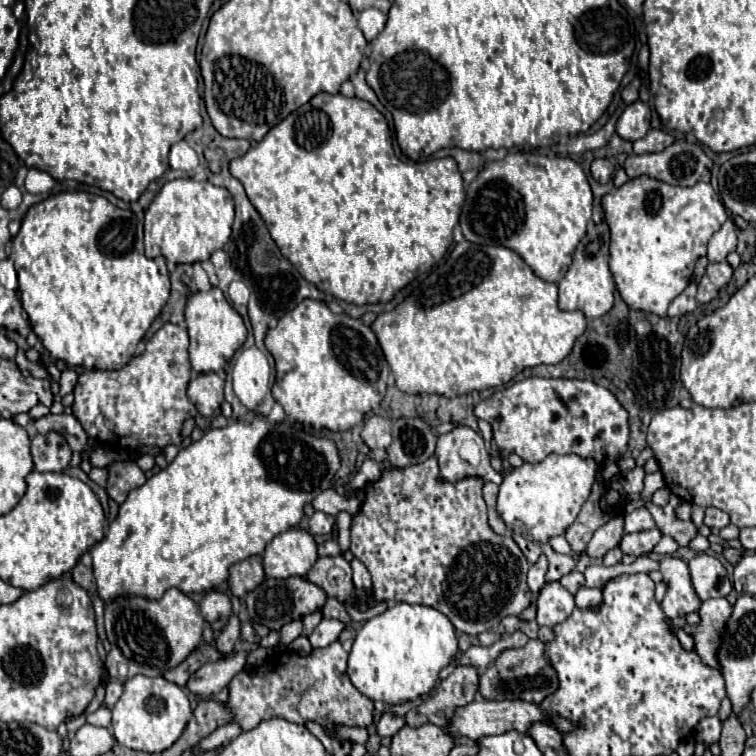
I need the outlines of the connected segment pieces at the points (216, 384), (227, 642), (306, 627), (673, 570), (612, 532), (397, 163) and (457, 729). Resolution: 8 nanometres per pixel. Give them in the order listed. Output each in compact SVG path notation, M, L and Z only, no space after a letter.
M215 372L197 374L189 382L187 396L197 406L199 414L213 416L223 402L223 378Z
M231 616L229 618L229 624L223 628L223 632L219 634L219 638L215 640L219 654L221 656L231 654L233 648L237 646L237 640L239 640L239 618L237 616Z
M316 611L310 615L307 615L303 618L303 631L302 635L308 637L314 628L319 624L322 620L323 615L321 611Z
M665 556L659 562L659 566L661 566L659 570L663 574L663 582L667 586L667 594L661 602L665 616L677 618L697 612L701 600L699 596L695 596L695 588L691 588L691 576L687 564L675 556Z
M613 514L611 520L607 524L603 524L603 528L599 528L591 542L587 544L587 554L591 558L599 558L605 556L609 550L619 546L619 540L623 540L625 536L625 528L623 528L623 514Z
M321 92L313 96L305 106L301 106L297 112L289 114L279 126L271 128L267 136L251 148L245 156L235 158L229 164L231 174L245 186L245 192L251 200L251 204L257 208L261 218L265 220L271 238L277 242L281 254L299 270L299 274L315 284L319 290L335 296L337 300L345 300L351 304L373 304L373 302L389 302L393 296L403 290L409 282L413 282L419 274L431 270L433 264L437 264L449 246L453 244L453 228L459 222L461 206L465 200L465 186L461 172L451 158L437 158L437 160L427 160L427 164L405 164L399 160L393 152L393 142L391 142L391 130L385 120L385 116L367 100L361 98L345 98L341 94L327 94Z
M481 700L481 702L471 702L463 708L457 708L455 716L453 716L453 724L447 726L447 732L451 736L467 736L471 740L479 740L481 736L489 736L489 734L503 734L507 730L519 730L519 732L527 732L527 728L531 728L531 724L537 722L545 722L549 726L555 726L561 732L573 732L575 724L555 712L543 712L543 708L539 704L531 704L525 700L503 700L503 702L489 702L489 700Z

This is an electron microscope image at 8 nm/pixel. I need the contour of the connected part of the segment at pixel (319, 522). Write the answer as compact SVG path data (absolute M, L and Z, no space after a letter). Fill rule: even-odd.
M315 512L311 518L309 518L309 532L315 536L315 534L331 534L333 530L333 524L335 524L335 518L325 514L325 512Z

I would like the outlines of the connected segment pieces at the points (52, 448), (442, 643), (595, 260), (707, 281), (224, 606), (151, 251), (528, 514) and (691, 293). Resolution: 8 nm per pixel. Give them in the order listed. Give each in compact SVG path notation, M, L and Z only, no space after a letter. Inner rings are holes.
M59 432L37 434L31 442L31 456L37 472L63 472L71 462L71 448Z
M399 602L357 630L349 652L347 674L353 686L373 702L403 704L427 694L435 686L439 670L447 666L455 654L457 634L447 616L429 606Z
M601 220L599 224L595 224L595 234L585 234L583 240L577 244L577 250L573 254L573 264L559 282L561 310L581 310L587 318L599 318L611 310L615 282L609 270L609 242L611 242L609 224Z
M715 262L715 264L709 264L707 266L707 272L699 284L699 298L703 302L709 302L711 298L715 298L718 295L719 290L728 284L733 274L733 268L729 266L729 262ZM705 286L711 288L711 292L705 292Z
M211 590L203 596L201 600L201 614L203 618L211 624L215 620L227 620L233 610L231 610L231 600L225 592L219 592L219 590Z
M191 178L171 180L161 188L161 192L145 212L145 256L157 258L159 254L163 254L173 264L193 264L209 260L215 250L227 244L231 236L233 216L233 198L227 188L213 186L211 182L195 182Z
M551 454L539 464L523 464L505 476L499 486L497 510L509 530L519 532L529 540L547 542L555 534L565 534L575 522L581 506L591 494L597 474L599 464L595 458L587 460L575 454Z
M691 282L671 304L669 304L669 316L685 316L689 312L693 312L697 308L697 300L695 300L695 294L697 294L697 284Z

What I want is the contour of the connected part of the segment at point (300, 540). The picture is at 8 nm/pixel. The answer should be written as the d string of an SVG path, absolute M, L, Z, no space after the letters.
M285 530L277 534L263 552L263 568L267 576L289 578L305 576L317 560L317 546L305 530Z

